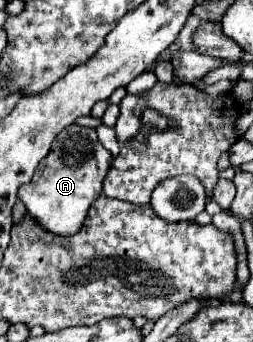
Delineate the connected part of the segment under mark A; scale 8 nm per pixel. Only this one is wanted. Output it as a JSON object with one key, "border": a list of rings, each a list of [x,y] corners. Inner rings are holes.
{"border":[[[84,127],[84,147],[86,147],[84,153],[50,153],[38,165],[32,181],[28,185],[24,185],[24,187],[18,189],[18,199],[26,205],[26,211],[46,231],[50,231],[54,235],[64,235],[64,237],[66,235],[76,235],[82,229],[82,225],[84,225],[84,221],[88,217],[88,209],[100,197],[102,183],[104,183],[104,179],[106,179],[106,175],[108,175],[108,171],[112,167],[114,157],[112,157],[110,151],[106,151],[102,147],[102,143],[98,141],[94,129],[86,129]]]}

